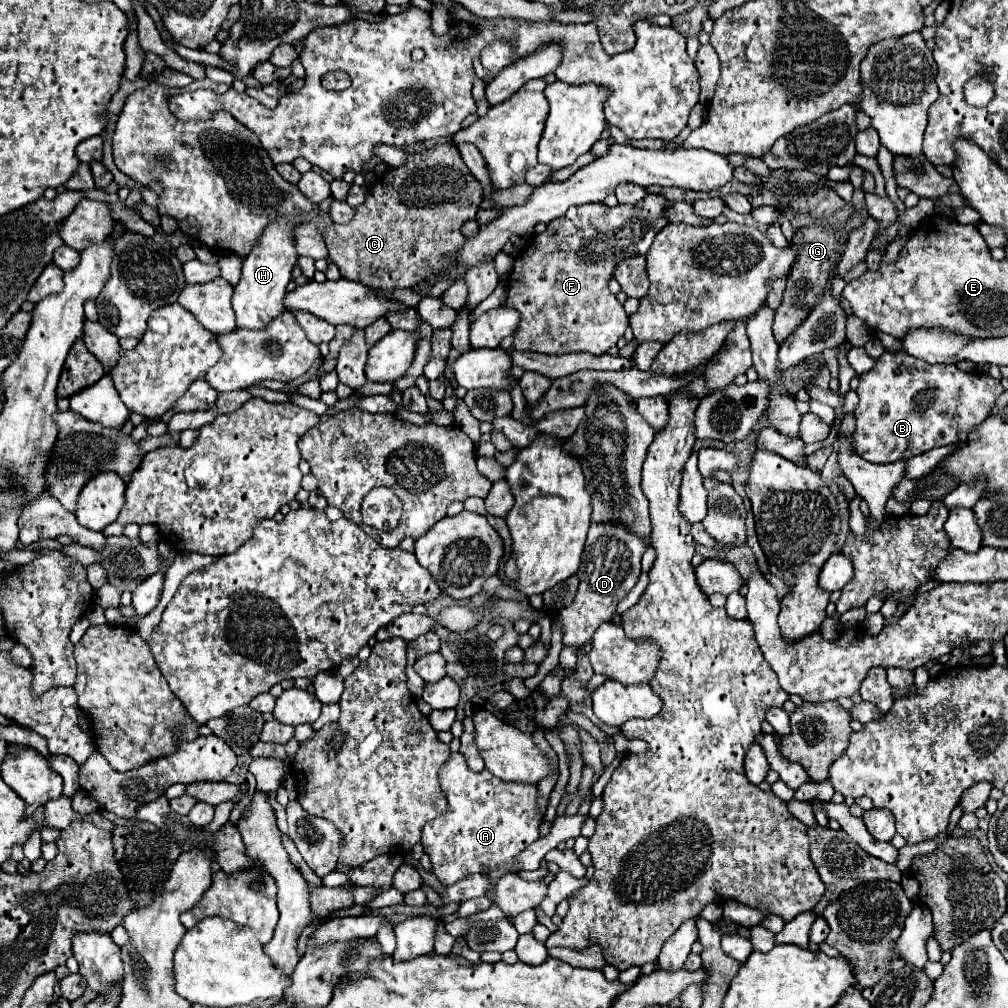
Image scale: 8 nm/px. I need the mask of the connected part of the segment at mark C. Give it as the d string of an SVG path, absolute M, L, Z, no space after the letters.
M452 142L438 144L418 154L410 154L404 166L388 168L378 176L362 210L356 208L354 220L350 224L330 224L324 232L324 242L332 262L340 268L344 278L362 282L370 288L412 288L434 272L444 270L452 262L452 256L460 252L460 244L464 244L462 226L476 218L482 200L482 186L462 162L458 148Z

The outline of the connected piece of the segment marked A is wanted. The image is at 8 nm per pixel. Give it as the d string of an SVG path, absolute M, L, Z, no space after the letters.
M456 752L440 768L440 788L444 790L448 798L448 812L424 826L422 846L424 846L424 852L432 860L432 874L442 882L442 886L456 884L470 874L480 874L484 868L492 872L506 864L514 864L516 856L524 848L528 848L528 844L540 838L540 824L544 816L538 810L538 786L536 784L504 782L496 778L494 774L490 774L486 768L482 772L472 772L470 768L466 768L464 756Z

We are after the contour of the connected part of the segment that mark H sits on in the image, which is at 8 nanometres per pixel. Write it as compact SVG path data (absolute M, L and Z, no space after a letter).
M278 218L276 222L268 224L258 244L244 258L242 276L240 282L234 286L234 296L232 296L232 306L236 312L236 328L260 330L266 328L274 318L278 318L284 312L282 300L286 294L286 286L292 278L290 272L298 260L292 230L294 224L288 224L288 220Z

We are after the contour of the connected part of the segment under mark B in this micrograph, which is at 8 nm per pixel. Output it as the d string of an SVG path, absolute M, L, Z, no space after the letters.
M884 352L876 366L860 374L858 386L860 404L854 410L856 414L856 452L874 464L890 464L896 460L908 460L912 456L924 454L938 446L948 446L956 442L966 442L970 430L978 428L990 414L996 398L1002 394L1002 386L986 372L962 372L954 364L926 364L916 360L906 352Z

